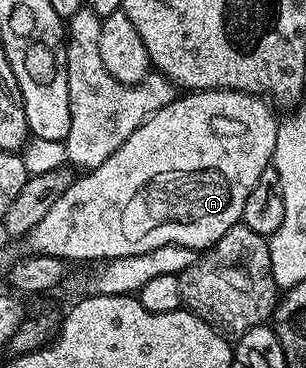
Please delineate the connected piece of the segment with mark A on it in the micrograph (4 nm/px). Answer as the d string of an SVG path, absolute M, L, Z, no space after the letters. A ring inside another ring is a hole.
M220 88L210 92L189 90L178 95L176 100L163 106L163 110L159 110L154 116L147 118L147 122L143 122L143 126L139 126L139 130L135 130L135 134L131 134L131 138L127 138L127 142L123 142L123 146L119 146L119 150L115 150L115 154L111 154L111 158L107 158L107 162L103 162L98 168L88 169L84 174L78 175L74 179L73 185L63 194L59 194L59 198L55 198L51 210L47 210L47 215L43 217L43 222L39 222L39 226L30 230L27 237L28 251L39 256L54 256L66 262L72 262L72 260L100 262L127 258L131 254L147 254L147 250L159 250L159 246L171 246L172 244L187 246L194 250L212 249L217 241L222 240L229 231L238 227L243 214L243 206L247 202L247 194L251 194L251 190L255 186L255 182L259 182L263 170L267 170L272 165L279 123L278 117L273 117L272 111L274 112L274 109L268 99L252 96L250 92L228 92Z

